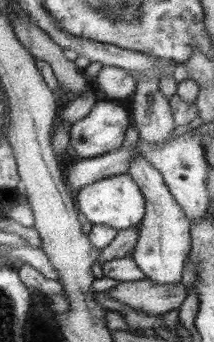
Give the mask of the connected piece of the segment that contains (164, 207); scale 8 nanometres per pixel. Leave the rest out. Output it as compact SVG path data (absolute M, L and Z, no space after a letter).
M133 124L129 125L122 146L131 147L136 154L134 154L134 161L129 164L127 173L136 180L146 202L145 214L138 228L138 239L131 257L146 274L147 279L159 284L176 283L181 281L183 266L190 255L192 222L185 216L183 209L170 193L162 174L134 148L139 139L141 138L138 130Z

